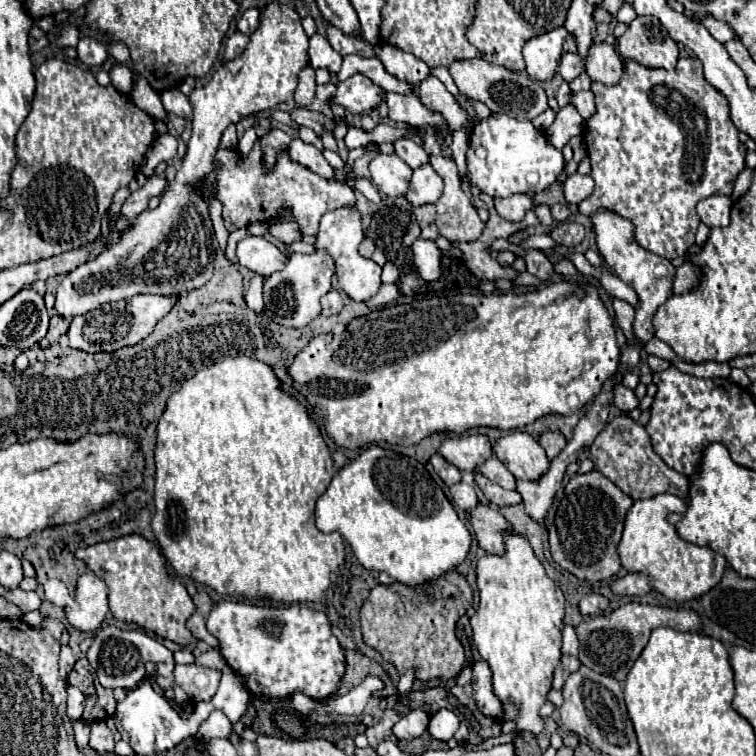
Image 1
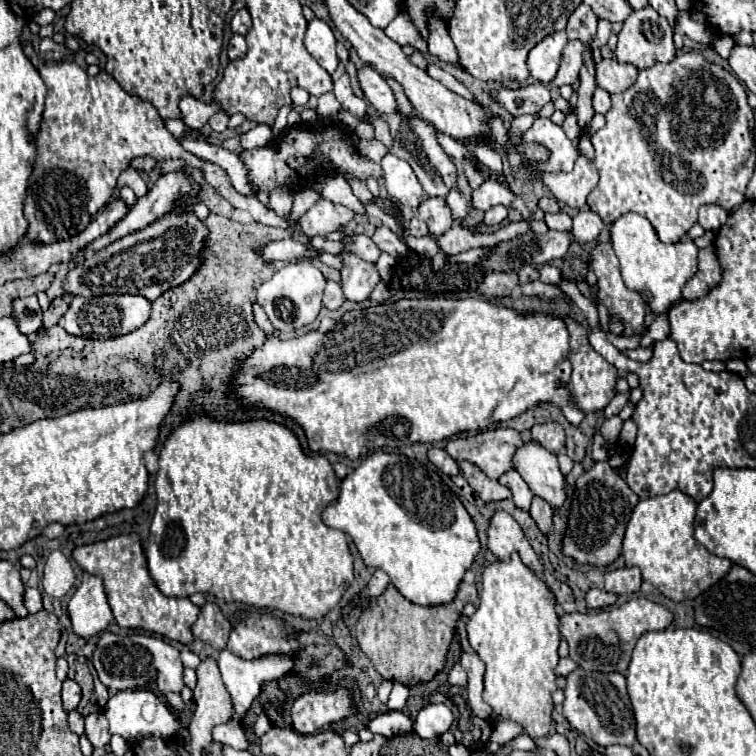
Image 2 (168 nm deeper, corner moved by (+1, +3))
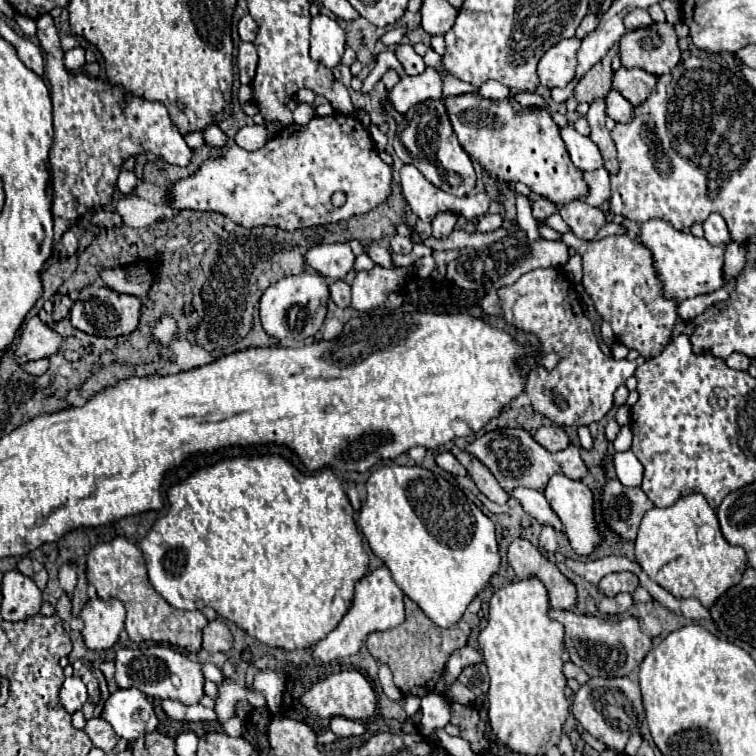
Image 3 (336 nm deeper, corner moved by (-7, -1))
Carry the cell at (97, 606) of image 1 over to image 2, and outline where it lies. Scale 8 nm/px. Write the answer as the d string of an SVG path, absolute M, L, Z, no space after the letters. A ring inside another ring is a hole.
M84 573L82 585L68 601L68 615L72 621L74 633L84 639L94 637L108 627L108 623L114 617L106 601L102 579L98 575Z

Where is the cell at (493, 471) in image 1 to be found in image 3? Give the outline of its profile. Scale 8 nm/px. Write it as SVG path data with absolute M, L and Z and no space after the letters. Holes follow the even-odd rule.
M518 487L514 489L514 497L522 503L524 511L528 511L538 523L542 525L550 525L556 531L564 531L562 521L558 519L558 515L552 511L550 503L546 501L542 491L534 491L534 489L526 489L526 487Z

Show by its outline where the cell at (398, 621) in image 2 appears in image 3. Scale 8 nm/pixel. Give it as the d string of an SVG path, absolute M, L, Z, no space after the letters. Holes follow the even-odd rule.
M408 597L404 599L406 605L406 621L400 623L394 629L388 631L378 631L378 633L370 633L366 639L368 651L370 655L378 661L378 663L386 663L392 673L394 673L394 685L404 693L404 695L416 695L422 697L424 691L434 691L434 685L438 683L438 679L442 677L444 665L448 661L448 657L458 649L464 647L468 643L468 635L470 631L480 623L478 621L478 611L480 611L480 597L476 597L466 613L462 615L462 619L450 627L450 629L440 629L436 627L424 613L422 609L410 601Z

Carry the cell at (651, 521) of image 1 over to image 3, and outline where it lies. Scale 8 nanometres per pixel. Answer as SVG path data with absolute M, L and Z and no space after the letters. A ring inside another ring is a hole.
M700 493L682 497L672 507L654 507L644 515L636 537L636 561L652 581L668 589L674 597L694 597L708 609L732 585L740 583L748 567L746 551L722 537L716 511Z

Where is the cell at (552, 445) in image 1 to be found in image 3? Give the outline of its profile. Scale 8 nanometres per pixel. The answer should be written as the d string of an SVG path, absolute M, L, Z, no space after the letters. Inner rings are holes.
M552 425L552 427L540 427L536 431L532 431L532 437L546 447L548 451L562 451L570 445L570 439L566 435L566 431L560 425Z

